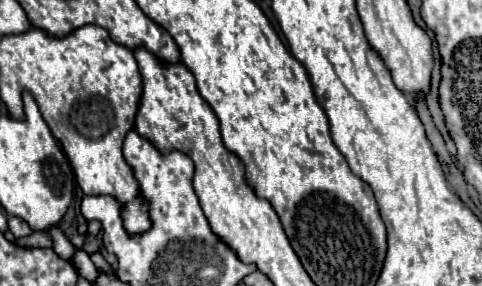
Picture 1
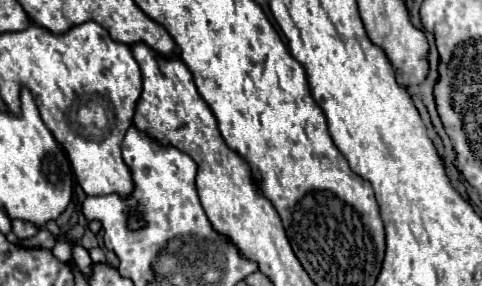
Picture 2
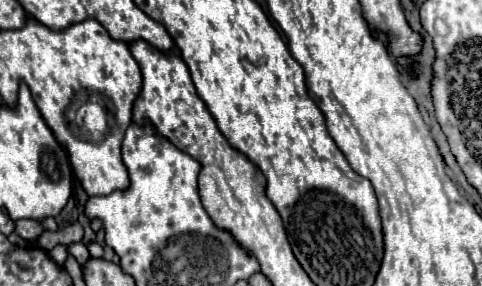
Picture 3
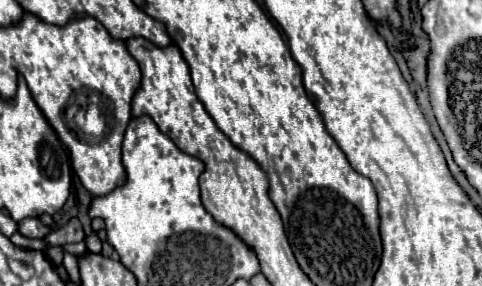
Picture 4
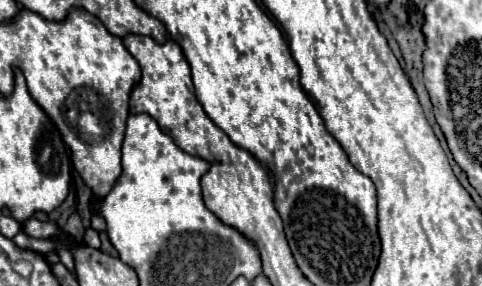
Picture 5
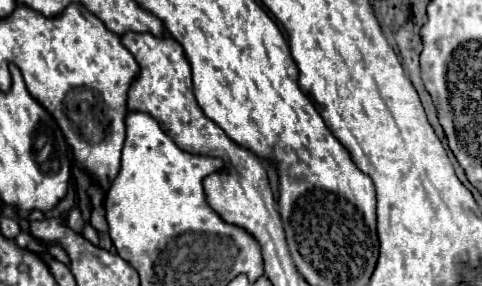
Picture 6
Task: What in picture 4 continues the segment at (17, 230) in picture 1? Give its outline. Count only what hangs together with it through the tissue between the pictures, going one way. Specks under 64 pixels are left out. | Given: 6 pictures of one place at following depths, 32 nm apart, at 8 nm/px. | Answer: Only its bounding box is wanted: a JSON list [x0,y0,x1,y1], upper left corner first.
[18,218,52,238]

